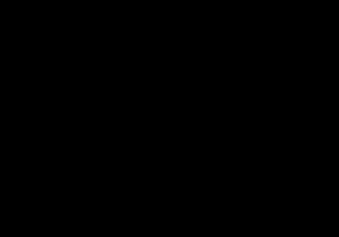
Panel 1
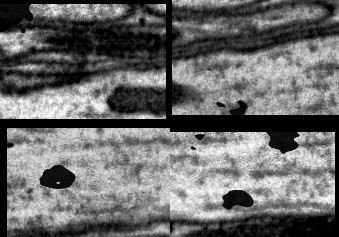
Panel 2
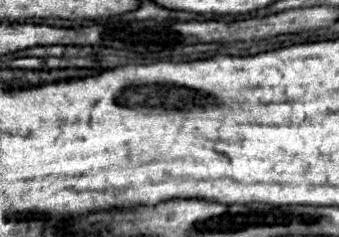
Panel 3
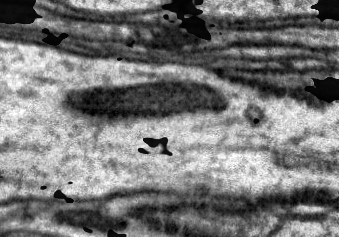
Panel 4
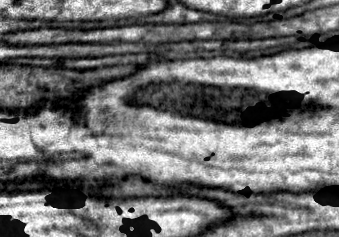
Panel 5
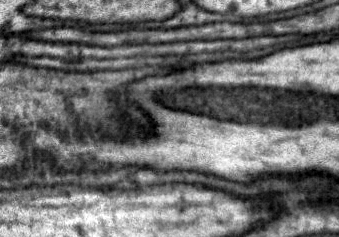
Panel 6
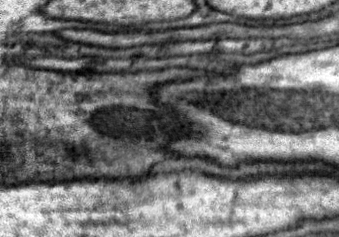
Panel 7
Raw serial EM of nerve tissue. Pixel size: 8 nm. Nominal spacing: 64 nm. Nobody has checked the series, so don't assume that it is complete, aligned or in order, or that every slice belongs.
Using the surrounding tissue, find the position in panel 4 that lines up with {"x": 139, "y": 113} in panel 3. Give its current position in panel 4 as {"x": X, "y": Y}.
{"x": 201, "y": 115}

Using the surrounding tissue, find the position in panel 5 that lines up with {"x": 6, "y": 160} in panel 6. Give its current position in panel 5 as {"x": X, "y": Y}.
{"x": 5, "y": 160}

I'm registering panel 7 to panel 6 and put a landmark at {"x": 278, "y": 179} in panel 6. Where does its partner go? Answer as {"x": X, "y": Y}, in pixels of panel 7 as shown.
{"x": 279, "y": 179}

